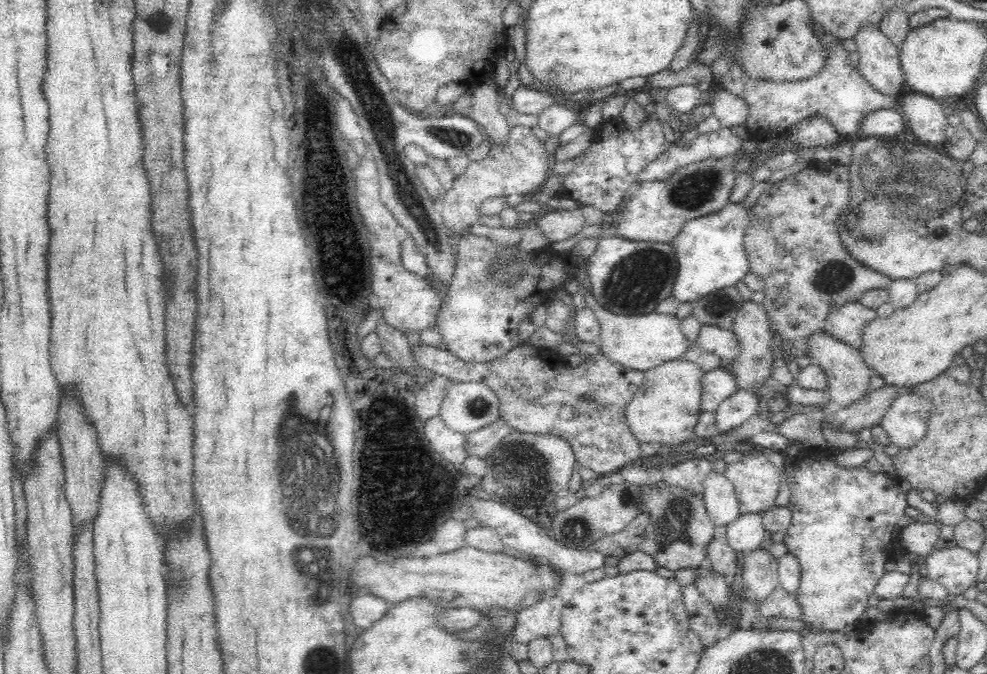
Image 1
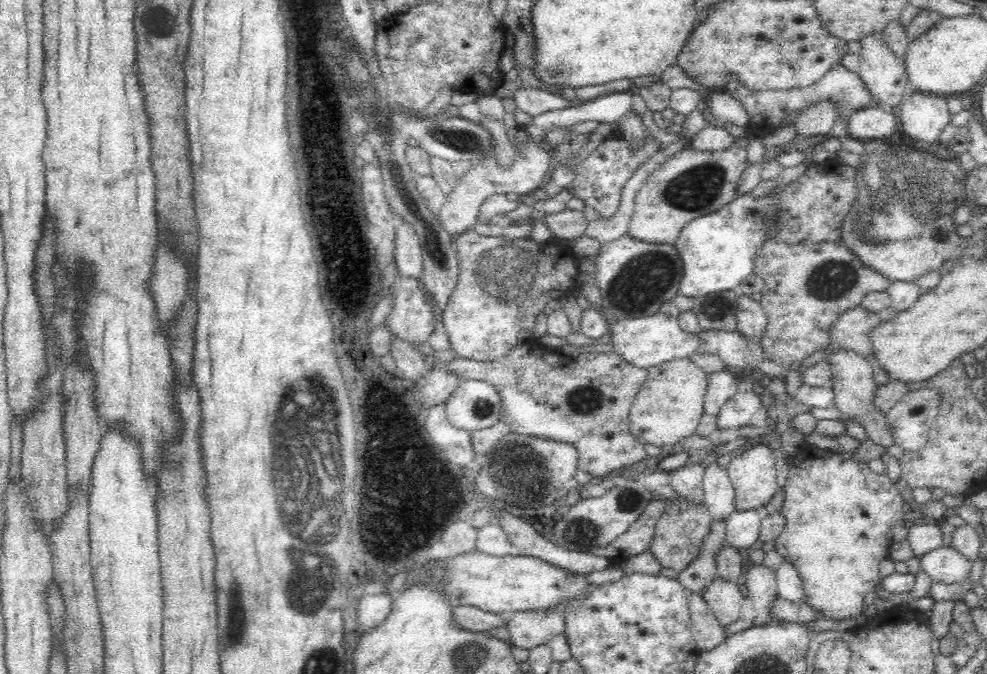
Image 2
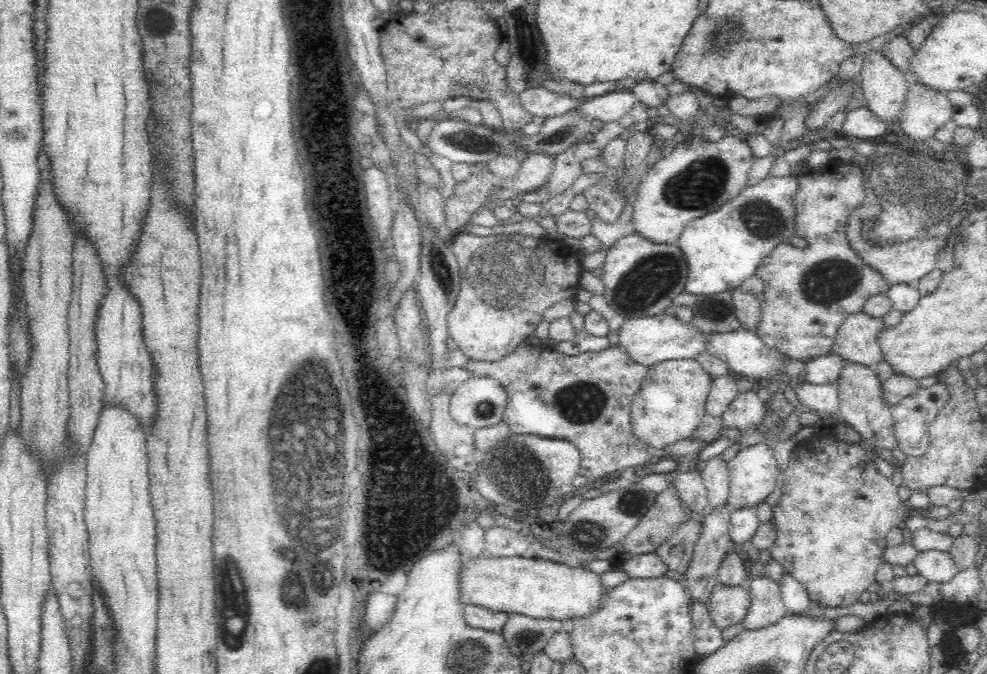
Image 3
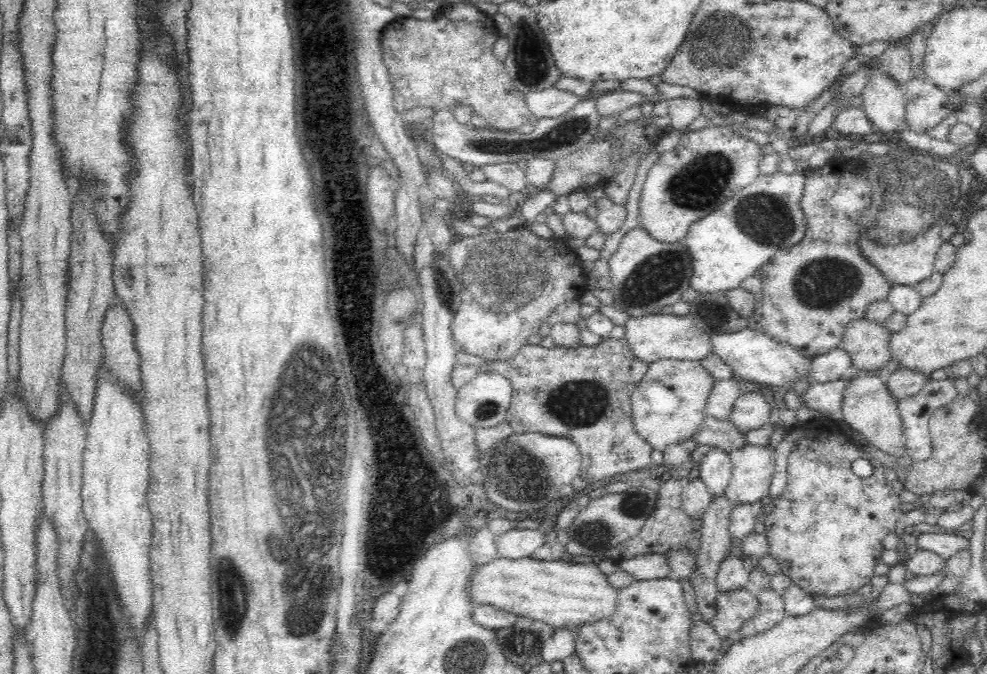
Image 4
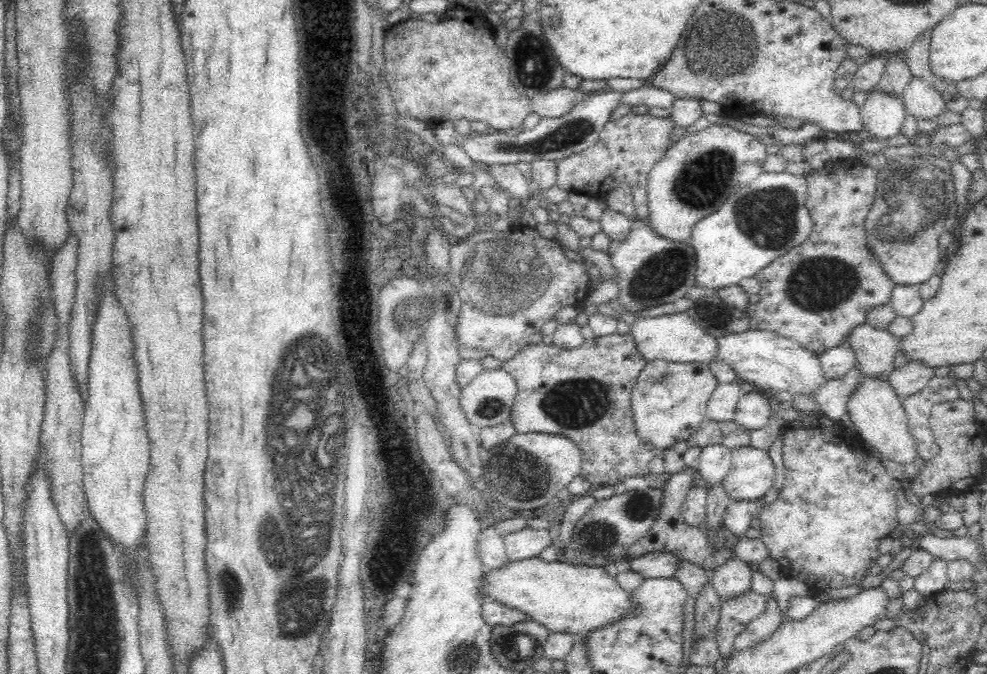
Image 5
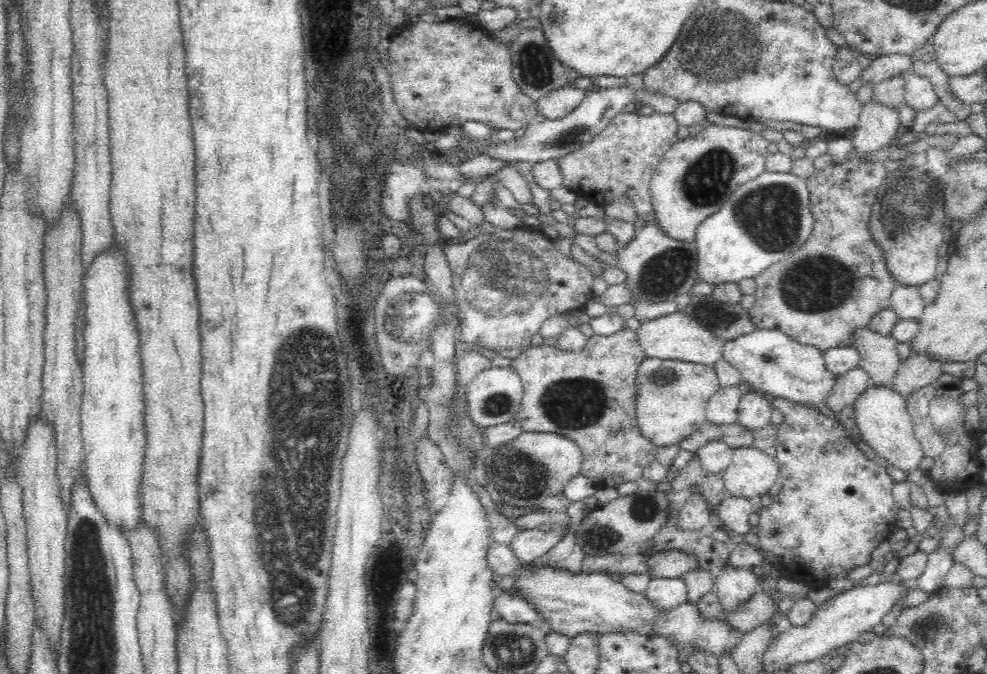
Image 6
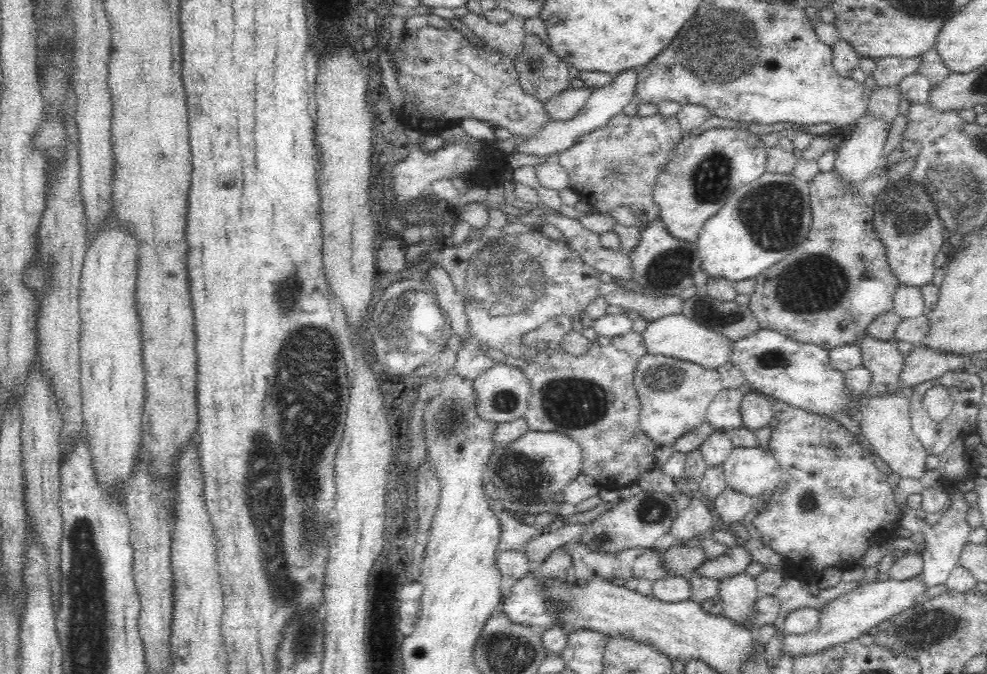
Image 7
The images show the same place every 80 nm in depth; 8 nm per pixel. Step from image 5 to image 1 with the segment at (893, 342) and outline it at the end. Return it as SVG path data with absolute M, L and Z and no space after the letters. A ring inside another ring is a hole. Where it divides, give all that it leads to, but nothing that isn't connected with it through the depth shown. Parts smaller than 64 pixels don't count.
M860 302L846 303L827 316L825 332L835 339L840 339L844 344L854 347L855 350L860 350L865 326L877 318L877 311Z

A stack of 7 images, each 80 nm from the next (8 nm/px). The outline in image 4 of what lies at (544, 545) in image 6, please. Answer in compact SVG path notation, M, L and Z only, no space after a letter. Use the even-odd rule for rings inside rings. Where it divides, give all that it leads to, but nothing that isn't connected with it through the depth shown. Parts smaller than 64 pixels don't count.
M511 529L495 535L498 555L511 560L532 557L537 548L547 544L546 533L539 529Z

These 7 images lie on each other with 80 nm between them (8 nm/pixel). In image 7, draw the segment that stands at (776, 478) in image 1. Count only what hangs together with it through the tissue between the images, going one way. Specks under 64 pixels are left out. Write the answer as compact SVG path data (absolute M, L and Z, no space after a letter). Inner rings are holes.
M759 446L752 448L734 447L722 465L727 486L756 499L759 499L761 494L772 493L781 478L781 468L778 461L770 452L761 449Z

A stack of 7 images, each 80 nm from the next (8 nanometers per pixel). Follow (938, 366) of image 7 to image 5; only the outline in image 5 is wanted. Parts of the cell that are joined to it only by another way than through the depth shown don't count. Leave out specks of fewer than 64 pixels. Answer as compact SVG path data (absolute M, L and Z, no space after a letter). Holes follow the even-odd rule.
M908 360L896 367L888 376L888 381L896 394L903 401L908 396L920 392L928 381L935 376L935 369L918 361Z

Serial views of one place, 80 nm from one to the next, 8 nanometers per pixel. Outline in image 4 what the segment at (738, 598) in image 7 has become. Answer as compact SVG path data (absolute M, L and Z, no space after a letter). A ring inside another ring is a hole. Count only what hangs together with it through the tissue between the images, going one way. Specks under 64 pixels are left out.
M736 551L731 553L731 557L726 556L725 560L719 565L715 578L717 592L734 592L750 587L749 574L744 567L744 558Z

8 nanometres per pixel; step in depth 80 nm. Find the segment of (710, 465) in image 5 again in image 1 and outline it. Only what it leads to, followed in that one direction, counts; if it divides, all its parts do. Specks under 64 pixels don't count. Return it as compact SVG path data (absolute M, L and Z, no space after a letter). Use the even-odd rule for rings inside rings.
M712 468L704 480L702 498L718 530L723 530L740 514L735 486L724 472L719 473Z

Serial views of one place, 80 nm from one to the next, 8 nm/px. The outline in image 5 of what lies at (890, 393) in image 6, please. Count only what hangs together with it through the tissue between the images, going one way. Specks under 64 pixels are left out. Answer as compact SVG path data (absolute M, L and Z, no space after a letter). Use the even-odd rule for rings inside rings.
M865 377L852 393L847 402L847 412L850 414L854 427L860 436L886 459L893 460L905 466L908 463L918 463L918 445L908 428L907 414L903 401L896 394L888 380L876 380Z

